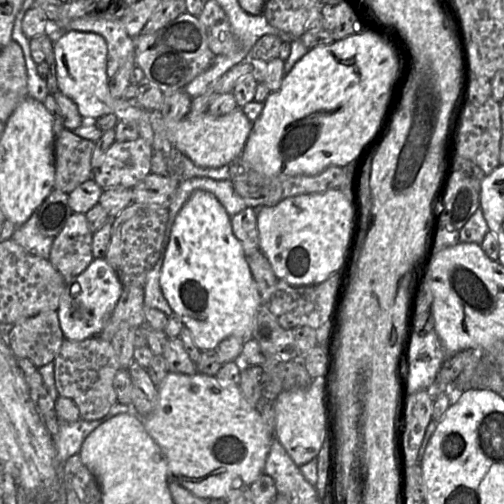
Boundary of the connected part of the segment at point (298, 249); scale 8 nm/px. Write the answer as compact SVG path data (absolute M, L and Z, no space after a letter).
M341 189L299 194L256 209L259 248L277 279L292 286L316 285L337 273L348 245L352 208L349 194Z

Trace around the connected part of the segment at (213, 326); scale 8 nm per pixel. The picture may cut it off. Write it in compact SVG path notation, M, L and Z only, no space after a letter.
M202 190L194 191L176 215L163 259L163 265L160 274L160 287L163 296L167 300L173 313L176 314L182 320L184 326L186 326L191 331L193 341L201 351L216 350L219 343L229 336L237 336L241 337L242 339L251 338L253 320L261 308L262 303L260 300L259 292L252 278L247 257L243 251L243 247L233 233L231 226L231 216L226 212L223 205L213 194Z

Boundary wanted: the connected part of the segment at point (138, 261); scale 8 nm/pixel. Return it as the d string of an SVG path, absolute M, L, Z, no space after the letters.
M131 203L111 219L111 241L106 261L125 285L143 286L146 277L160 257L168 221L169 204Z

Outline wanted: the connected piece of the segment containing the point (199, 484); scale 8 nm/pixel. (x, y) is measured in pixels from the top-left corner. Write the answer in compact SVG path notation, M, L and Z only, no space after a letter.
M198 372L194 375L184 375L179 373L168 373L164 382L158 388L158 403L156 409L148 416L140 416L143 425L149 435L161 450L167 465L167 474L170 482L176 482L195 496L207 499L226 499L233 490L233 481L241 479L243 485L250 486L262 473L264 473L265 462L269 453L270 445L274 435L270 434L264 424L259 410L252 407L244 398L239 385L226 384L215 376L205 376Z

